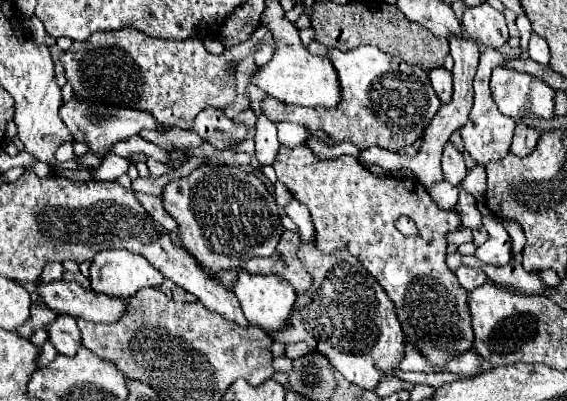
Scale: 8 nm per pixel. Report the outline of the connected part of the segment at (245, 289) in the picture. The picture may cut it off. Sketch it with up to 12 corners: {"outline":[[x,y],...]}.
{"outline":[[239,273],[233,293],[265,333],[285,329],[297,291],[279,275]]}

